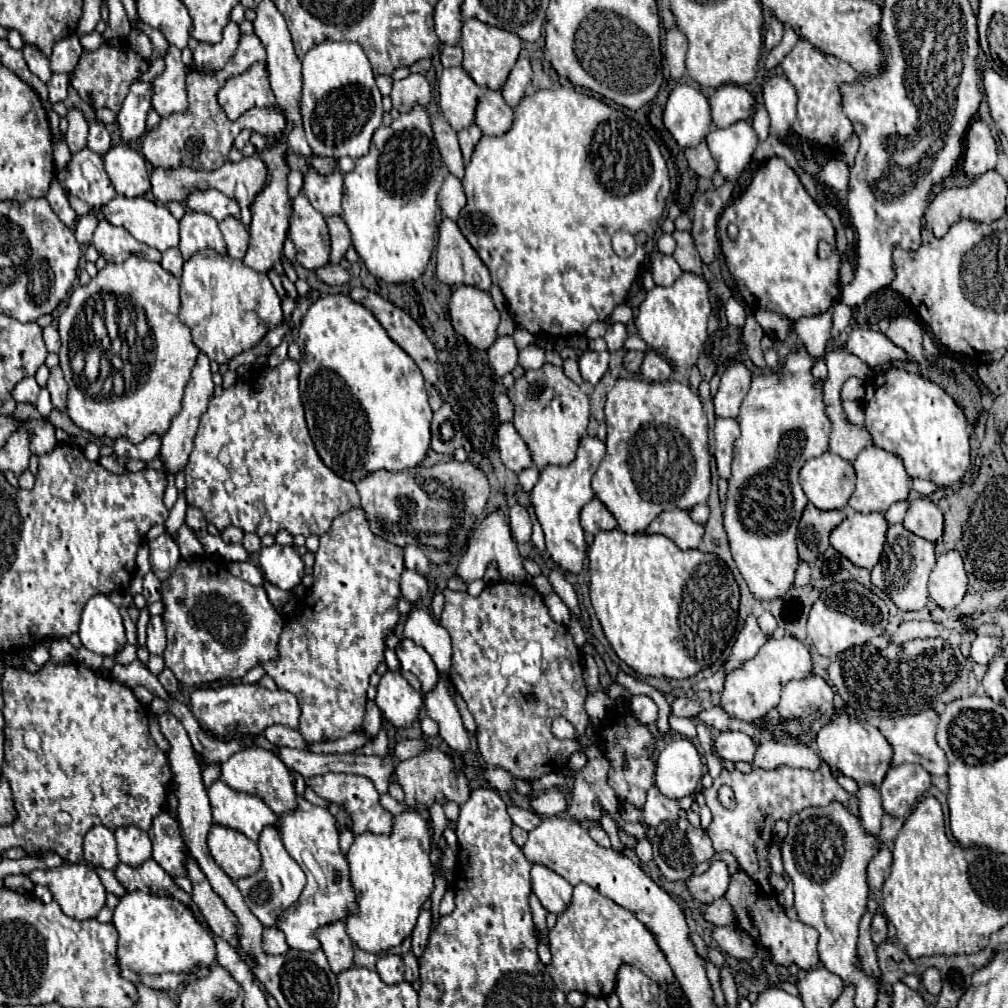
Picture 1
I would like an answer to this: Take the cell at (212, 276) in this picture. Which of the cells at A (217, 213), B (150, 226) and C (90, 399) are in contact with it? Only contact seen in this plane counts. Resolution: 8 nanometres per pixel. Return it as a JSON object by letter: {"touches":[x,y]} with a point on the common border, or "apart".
{"A":"apart","B":"apart","C":{"touches":[182,321]}}

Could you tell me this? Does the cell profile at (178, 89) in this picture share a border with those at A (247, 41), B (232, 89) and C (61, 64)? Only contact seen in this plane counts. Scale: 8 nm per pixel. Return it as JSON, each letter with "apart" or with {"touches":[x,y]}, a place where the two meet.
{"A":{"touches":[187,99]},"B":"apart","C":"apart"}

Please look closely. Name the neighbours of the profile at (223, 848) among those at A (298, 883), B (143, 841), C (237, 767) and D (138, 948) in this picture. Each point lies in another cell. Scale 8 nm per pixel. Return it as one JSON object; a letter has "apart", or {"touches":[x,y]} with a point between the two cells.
{"A":{"touches":[259,866]},"B":"apart","C":"apart","D":"apart"}

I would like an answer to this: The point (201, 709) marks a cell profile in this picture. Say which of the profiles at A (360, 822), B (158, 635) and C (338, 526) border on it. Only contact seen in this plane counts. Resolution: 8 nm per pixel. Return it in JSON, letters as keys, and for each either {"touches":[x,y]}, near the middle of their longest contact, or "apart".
{"A":"apart","B":"apart","C":{"touches":[297,701]}}

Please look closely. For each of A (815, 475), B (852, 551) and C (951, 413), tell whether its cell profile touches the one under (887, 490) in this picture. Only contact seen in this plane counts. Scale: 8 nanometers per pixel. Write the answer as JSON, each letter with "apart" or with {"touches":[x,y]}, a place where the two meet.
{"A":{"touches":[854,485]},"B":{"touches":[867,512]},"C":{"touches":[897,457]}}

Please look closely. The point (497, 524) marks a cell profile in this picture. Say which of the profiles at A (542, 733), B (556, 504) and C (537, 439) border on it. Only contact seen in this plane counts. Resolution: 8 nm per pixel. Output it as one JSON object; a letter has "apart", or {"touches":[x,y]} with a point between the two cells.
{"A":{"touches":[515,583]},"B":"apart","C":"apart"}

